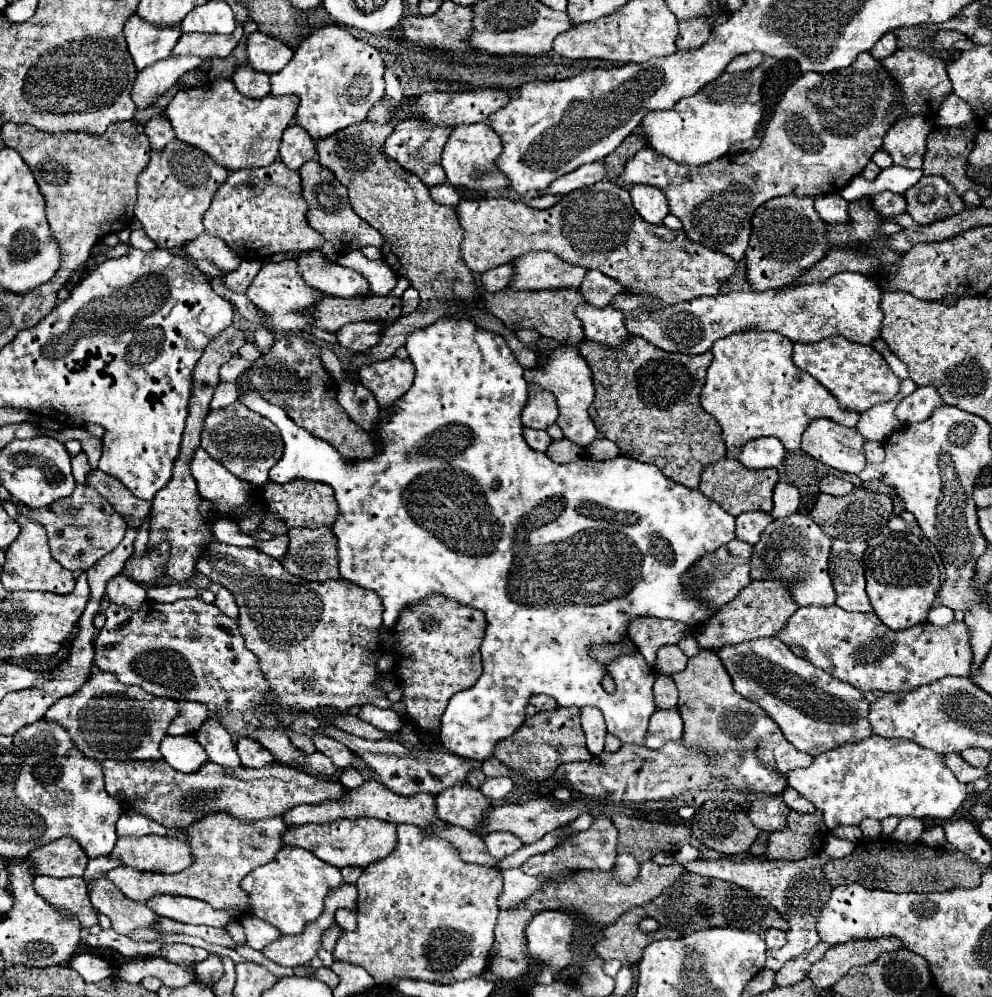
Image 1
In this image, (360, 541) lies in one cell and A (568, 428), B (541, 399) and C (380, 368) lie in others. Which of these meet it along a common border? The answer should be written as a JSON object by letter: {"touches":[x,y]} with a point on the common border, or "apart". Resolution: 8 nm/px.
{"A":{"touches":[524,377]},"B":{"touches":[524,407]},"C":{"touches":[407,389]}}

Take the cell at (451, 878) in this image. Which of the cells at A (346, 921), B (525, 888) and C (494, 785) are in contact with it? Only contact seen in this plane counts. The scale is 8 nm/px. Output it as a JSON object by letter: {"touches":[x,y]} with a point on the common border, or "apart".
{"A":{"touches":[356,923]},"B":{"touches":[502,890]},"C":"apart"}

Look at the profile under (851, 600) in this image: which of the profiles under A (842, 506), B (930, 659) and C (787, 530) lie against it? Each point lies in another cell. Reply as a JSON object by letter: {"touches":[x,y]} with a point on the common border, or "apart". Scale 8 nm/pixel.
{"A":{"touches":[849,540]},"B":{"touches":[852,611]},"C":{"touches":[828,573]}}

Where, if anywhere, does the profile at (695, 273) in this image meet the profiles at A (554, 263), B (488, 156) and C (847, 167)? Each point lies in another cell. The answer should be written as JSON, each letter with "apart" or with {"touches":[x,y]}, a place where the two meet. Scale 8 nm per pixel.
{"A":{"touches":[556,255]},"B":{"touches":[495,194]},"C":{"touches":[710,247]}}

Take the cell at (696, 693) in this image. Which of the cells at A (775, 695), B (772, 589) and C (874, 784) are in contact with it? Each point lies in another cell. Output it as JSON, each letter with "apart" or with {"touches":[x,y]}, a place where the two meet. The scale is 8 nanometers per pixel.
{"A":{"touches":[760,707]},"B":{"touches":[709,649]},"C":{"touches":[799,767]}}

